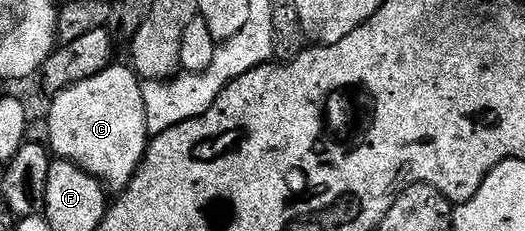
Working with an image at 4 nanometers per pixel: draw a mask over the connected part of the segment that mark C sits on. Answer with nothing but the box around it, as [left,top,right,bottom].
[49,65,151,189]

